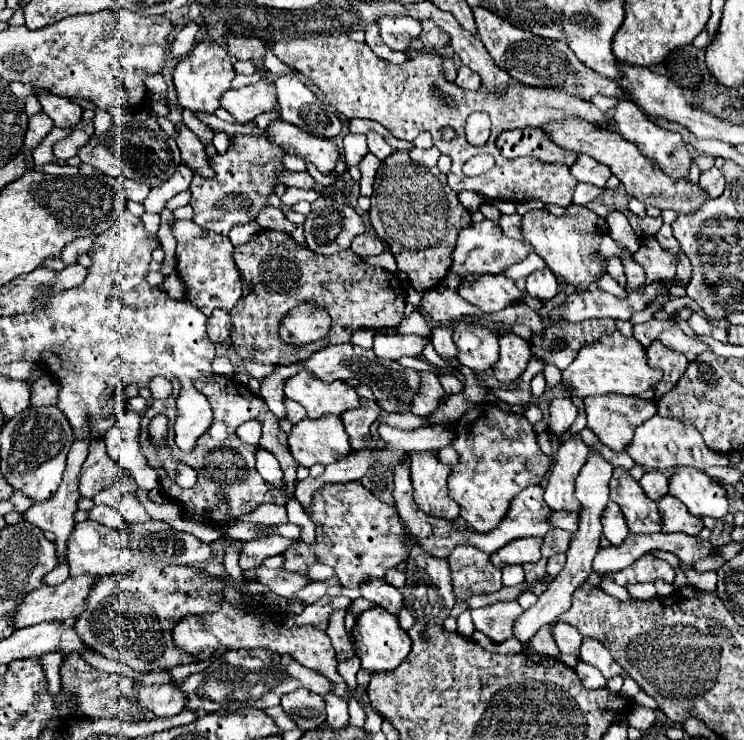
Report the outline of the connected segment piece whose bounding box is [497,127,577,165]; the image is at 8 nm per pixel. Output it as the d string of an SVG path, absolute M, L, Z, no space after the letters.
M525 127L519 133L507 131L503 137L505 137L505 143L497 143L497 147L501 155L507 155L507 157L531 155L547 163L563 163L563 165L571 165L577 157L575 151L567 151L551 143L551 139L547 139L547 135L541 129Z

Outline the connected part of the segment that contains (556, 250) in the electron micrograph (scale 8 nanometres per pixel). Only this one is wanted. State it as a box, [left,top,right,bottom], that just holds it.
[521,205,607,291]

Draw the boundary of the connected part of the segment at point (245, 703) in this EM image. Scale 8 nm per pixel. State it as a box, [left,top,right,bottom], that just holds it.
[179,649,333,713]

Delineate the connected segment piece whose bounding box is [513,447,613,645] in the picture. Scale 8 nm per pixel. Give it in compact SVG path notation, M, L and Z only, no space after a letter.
M589 447L589 459L583 465L581 473L575 479L575 497L581 503L581 511L579 511L579 529L573 533L573 539L569 541L569 549L567 549L567 563L565 569L549 583L547 591L539 595L537 603L531 605L529 609L525 609L515 625L513 625L513 635L525 645L529 643L529 639L545 625L551 625L557 621L559 613L567 611L567 607L571 605L571 595L573 591L587 579L587 575L591 573L591 561L595 557L595 551L599 549L599 537L601 537L601 515L603 509L609 501L609 481L613 477L613 467L611 463L595 449Z

